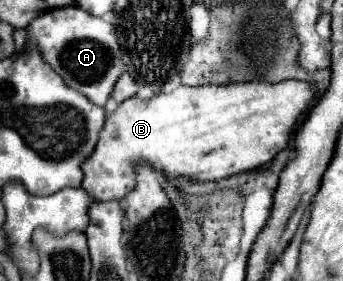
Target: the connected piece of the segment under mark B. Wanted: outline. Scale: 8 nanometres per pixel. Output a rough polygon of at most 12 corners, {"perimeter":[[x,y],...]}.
{"perimeter":[[317,84],[179,86],[107,114],[81,188],[137,160],[221,180],[289,146]]}

